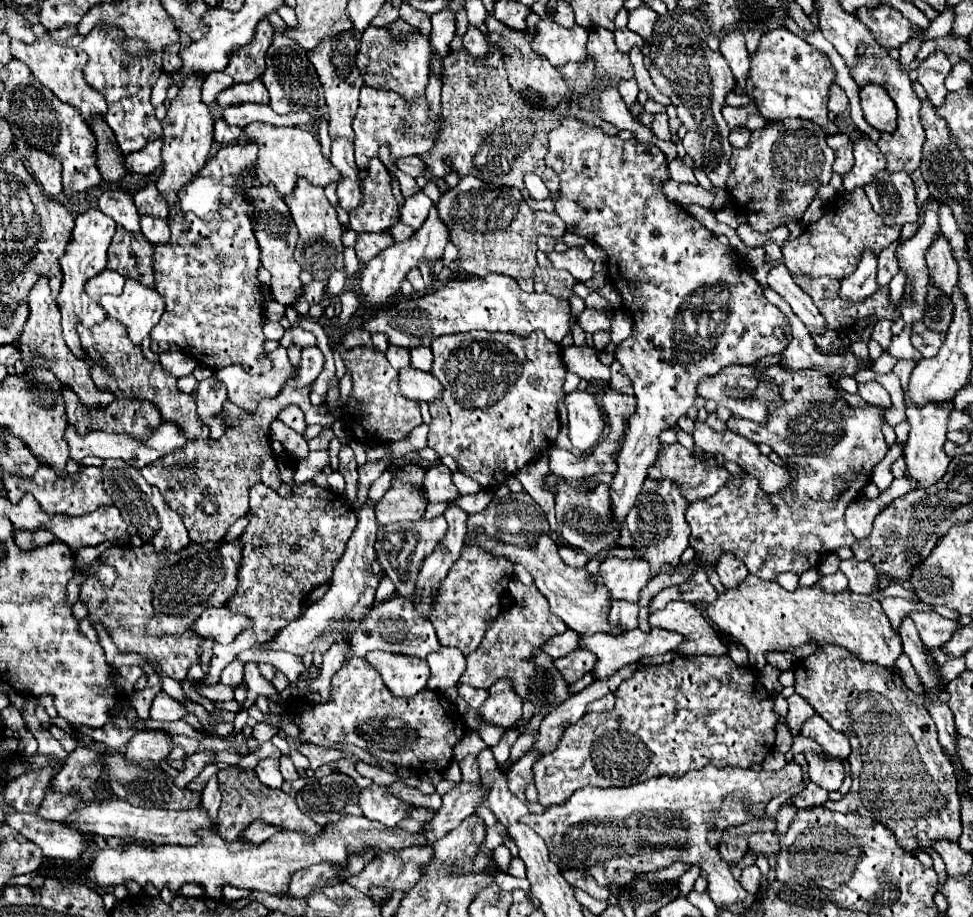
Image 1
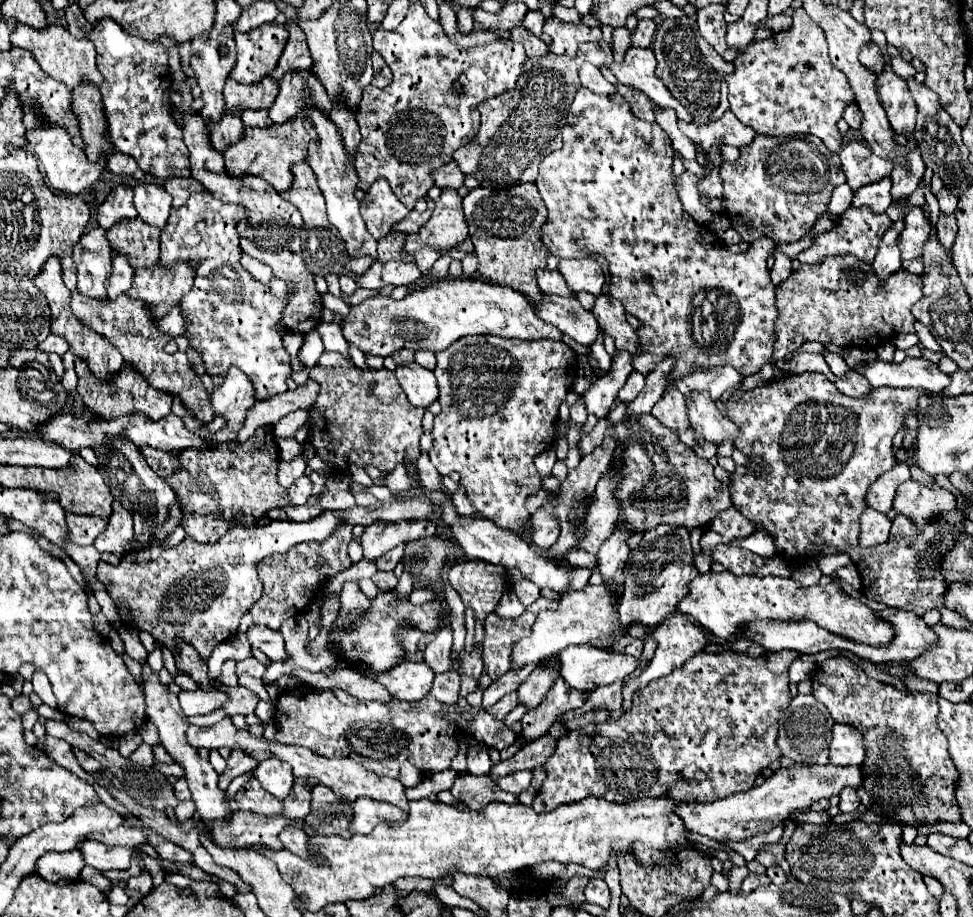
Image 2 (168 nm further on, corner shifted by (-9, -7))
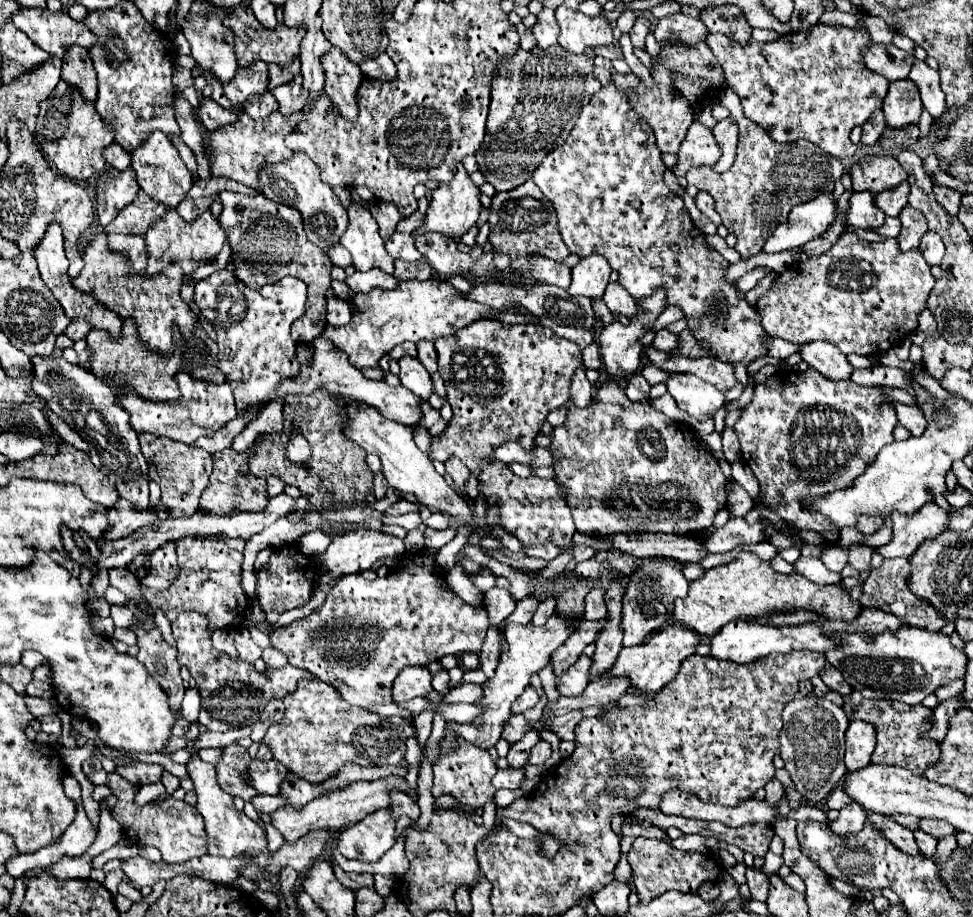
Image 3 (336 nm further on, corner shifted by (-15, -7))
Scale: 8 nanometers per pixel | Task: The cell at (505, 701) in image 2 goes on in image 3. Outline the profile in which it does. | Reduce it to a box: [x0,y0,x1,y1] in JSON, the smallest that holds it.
[511,686,539,714]

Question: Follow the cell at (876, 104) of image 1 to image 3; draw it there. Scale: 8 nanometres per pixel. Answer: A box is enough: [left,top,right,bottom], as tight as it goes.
[883,80,923,128]

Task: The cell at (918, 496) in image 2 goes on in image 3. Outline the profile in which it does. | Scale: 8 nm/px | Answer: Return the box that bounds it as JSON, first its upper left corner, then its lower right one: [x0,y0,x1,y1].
[879,502,951,558]

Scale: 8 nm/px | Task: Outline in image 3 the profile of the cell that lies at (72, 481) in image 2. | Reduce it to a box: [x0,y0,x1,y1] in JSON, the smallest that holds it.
[21,444,119,508]

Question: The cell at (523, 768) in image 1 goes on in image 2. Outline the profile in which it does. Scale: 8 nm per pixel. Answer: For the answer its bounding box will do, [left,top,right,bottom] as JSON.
[497,770,531,794]

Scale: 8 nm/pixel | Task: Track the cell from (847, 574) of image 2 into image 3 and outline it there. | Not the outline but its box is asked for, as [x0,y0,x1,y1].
[849,546,871,572]

